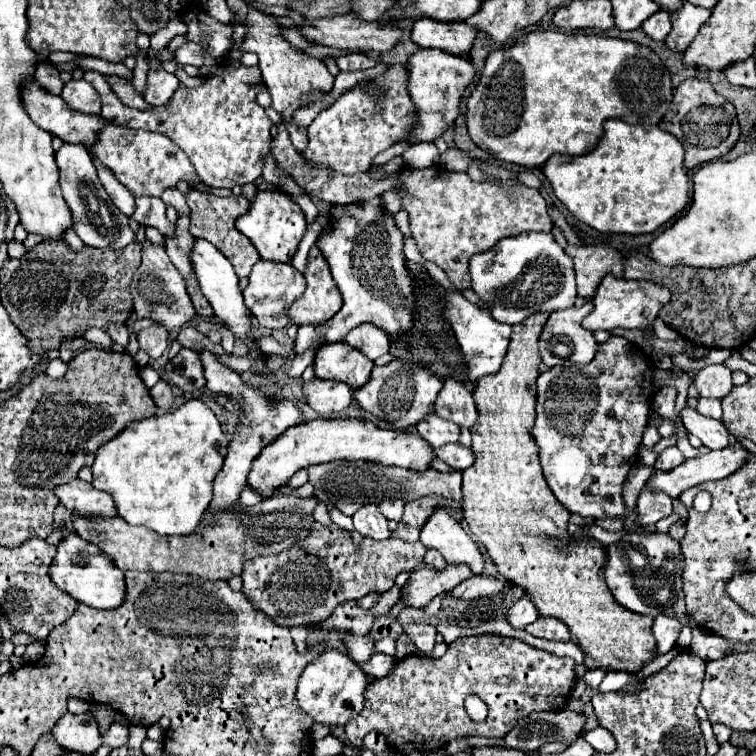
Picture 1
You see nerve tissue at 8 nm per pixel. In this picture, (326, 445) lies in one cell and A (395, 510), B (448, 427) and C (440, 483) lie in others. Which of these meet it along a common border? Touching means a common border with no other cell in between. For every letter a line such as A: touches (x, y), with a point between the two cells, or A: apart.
A: apart
B: touches (425, 440)
C: touches (372, 461)

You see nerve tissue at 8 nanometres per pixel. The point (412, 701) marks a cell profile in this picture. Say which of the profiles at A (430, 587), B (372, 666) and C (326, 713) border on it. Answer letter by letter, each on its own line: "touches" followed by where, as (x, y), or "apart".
A: apart
B: touches (389, 671)
C: touches (361, 709)

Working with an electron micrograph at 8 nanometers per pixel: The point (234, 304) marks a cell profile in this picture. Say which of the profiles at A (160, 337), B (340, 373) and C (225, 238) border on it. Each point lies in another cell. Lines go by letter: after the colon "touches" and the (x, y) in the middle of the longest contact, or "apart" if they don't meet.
A: apart
B: apart
C: touches (222, 253)

